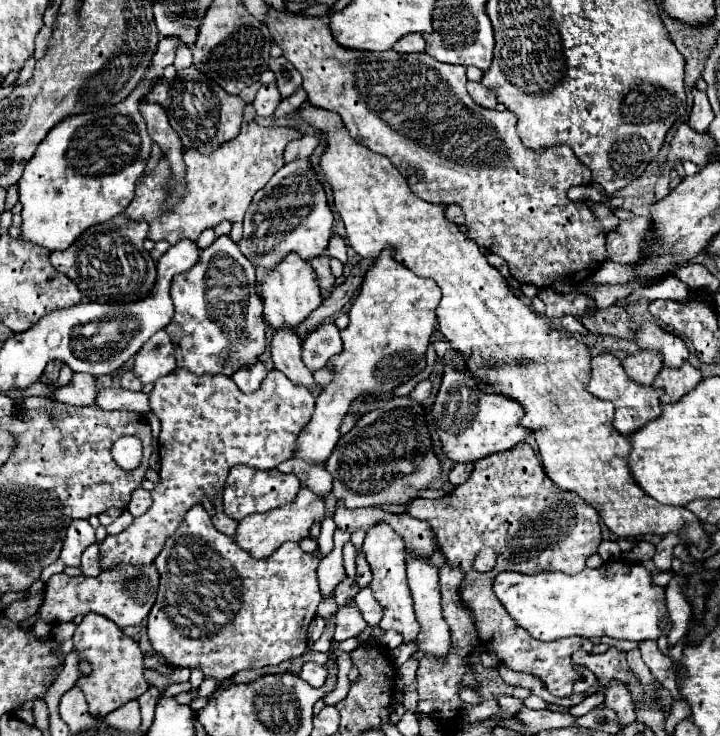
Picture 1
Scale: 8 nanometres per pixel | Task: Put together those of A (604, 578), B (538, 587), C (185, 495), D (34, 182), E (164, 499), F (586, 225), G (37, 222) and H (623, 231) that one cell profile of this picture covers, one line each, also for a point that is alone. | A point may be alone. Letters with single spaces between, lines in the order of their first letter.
A B
C E
D G
F
H

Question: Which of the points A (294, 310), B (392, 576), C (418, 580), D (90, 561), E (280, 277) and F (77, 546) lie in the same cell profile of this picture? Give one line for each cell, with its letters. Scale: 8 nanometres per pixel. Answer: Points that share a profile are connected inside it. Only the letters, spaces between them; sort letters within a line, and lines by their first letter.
A E
B
C
D
F

